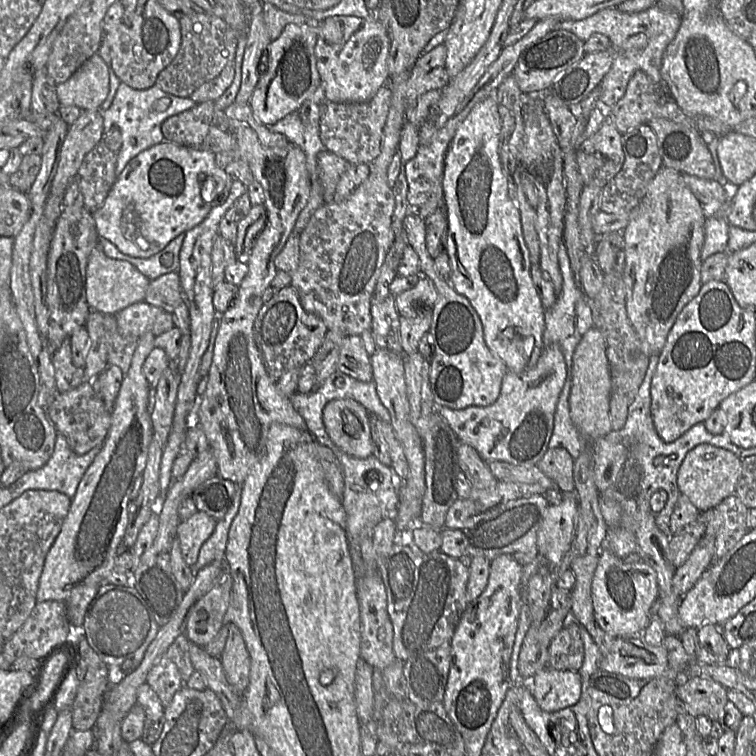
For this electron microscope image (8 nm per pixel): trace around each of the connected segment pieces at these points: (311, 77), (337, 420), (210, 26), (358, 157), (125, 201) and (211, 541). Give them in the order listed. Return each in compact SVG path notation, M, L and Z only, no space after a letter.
M315 20L303 24L288 24L278 38L263 51L259 65L259 80L248 101L253 115L263 125L271 126L296 112L321 85L316 66L315 45L318 28Z
M349 398L335 399L325 405L322 415L330 439L341 451L359 459L372 456L371 424L364 406Z
M205 11L179 16L179 22L181 28L181 45L179 51L172 62L159 73L154 85L173 96L190 97L197 88L217 77L227 65L235 61L239 36L222 18Z
M386 84L366 102L327 102L319 121L320 139L325 149L350 164L372 163L381 151L381 139L391 97L391 86Z
M164 141L132 158L117 176L103 204L90 214L99 238L109 240L124 254L149 258L163 250L179 234L200 224L214 207L223 204L232 181L216 164L216 155L212 151Z
M238 490L233 499L233 503L225 516L217 520L217 524L211 536L202 545L198 560L192 566L194 571L203 568L215 561L225 562L225 549L228 541L228 533L231 523L239 508L241 490Z

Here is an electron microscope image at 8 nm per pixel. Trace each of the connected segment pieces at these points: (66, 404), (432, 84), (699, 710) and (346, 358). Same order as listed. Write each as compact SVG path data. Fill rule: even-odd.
M85 381L76 388L56 394L47 405L46 413L57 432L65 436L70 449L77 455L83 455L94 447L103 445L111 425L112 407Z
M442 43L416 59L407 81L407 105L427 91L441 90L449 82L445 69L446 55L446 47Z
M692 677L688 678L686 682L679 681L676 688L676 696L681 702L682 709L693 717L706 716L712 722L721 722L724 707L728 702L727 689L721 684L715 682L710 678Z
M348 335L342 340L337 360L337 371L356 380L372 380L370 355L365 350L360 335Z

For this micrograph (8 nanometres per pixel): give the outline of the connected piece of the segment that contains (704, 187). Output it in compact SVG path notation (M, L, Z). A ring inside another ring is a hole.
M682 174L682 177L700 202L705 217L716 216L726 202L723 186L714 179L705 179L689 174Z

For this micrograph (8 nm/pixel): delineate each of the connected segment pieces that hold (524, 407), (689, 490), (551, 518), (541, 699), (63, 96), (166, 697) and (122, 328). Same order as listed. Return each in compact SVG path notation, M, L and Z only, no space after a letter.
M557 344L543 345L541 355L534 367L520 373L508 370L502 380L500 395L494 403L460 410L436 407L436 410L457 437L477 451L486 462L502 461L515 465L536 465L549 448L556 405L565 383L566 373L567 368L560 347Z
M711 444L695 446L686 454L677 474L680 493L687 496L700 512L712 509L735 493L741 473L741 461L742 459L732 452Z
M574 494L565 495L560 504L548 505L537 537L539 556L546 559L552 566L559 565L566 553L571 549L577 527L578 502Z
M546 667L532 679L524 681L540 708L558 712L575 705L582 693L582 680L578 672L561 671Z
M97 53L86 60L65 82L56 87L61 106L76 106L82 111L99 109L109 93L110 67Z
M166 655L150 669L146 684L156 692L164 707L168 706L174 694L184 687L178 667Z
M144 301L129 305L114 315L118 331L125 337L139 339L148 332L158 336L175 327L170 311Z

